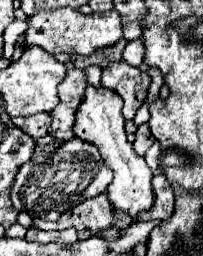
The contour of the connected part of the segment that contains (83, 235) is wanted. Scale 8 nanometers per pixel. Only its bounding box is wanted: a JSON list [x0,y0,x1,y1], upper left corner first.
[31,192,113,240]

